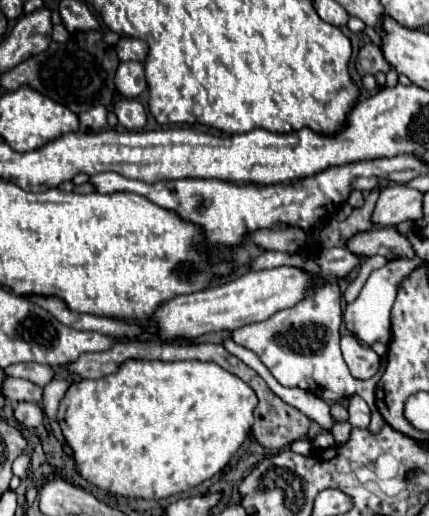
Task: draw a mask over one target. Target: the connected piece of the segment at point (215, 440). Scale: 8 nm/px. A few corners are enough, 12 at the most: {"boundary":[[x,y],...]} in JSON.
{"boundary":[[213,362],[71,384],[75,470],[161,500],[219,474],[255,392]]}

